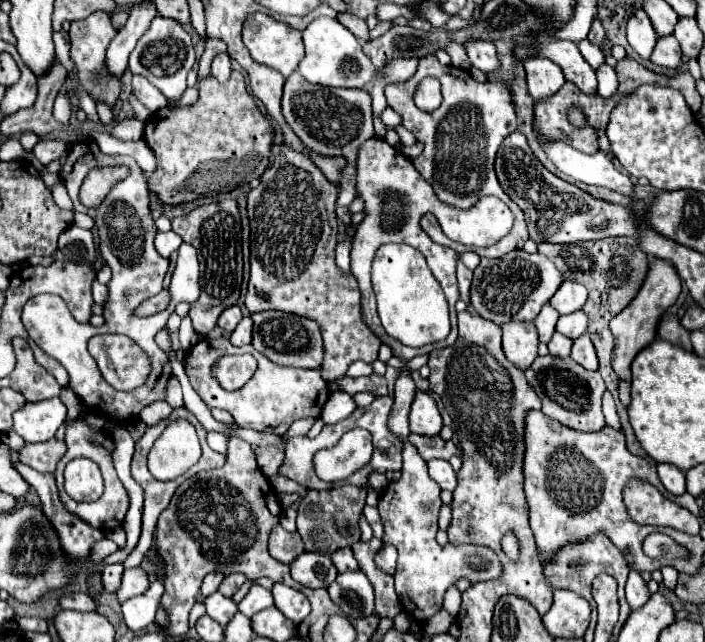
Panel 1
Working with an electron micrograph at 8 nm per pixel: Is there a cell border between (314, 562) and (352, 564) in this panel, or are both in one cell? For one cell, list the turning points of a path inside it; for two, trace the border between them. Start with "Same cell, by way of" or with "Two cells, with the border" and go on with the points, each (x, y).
Two cells, with the border (329, 555), (330, 559), (333, 561), (334, 567), (336, 567), (339, 574)

